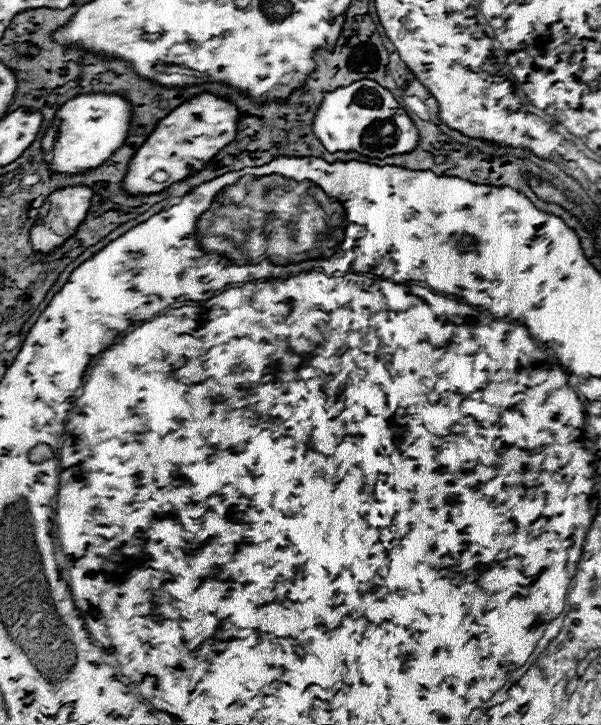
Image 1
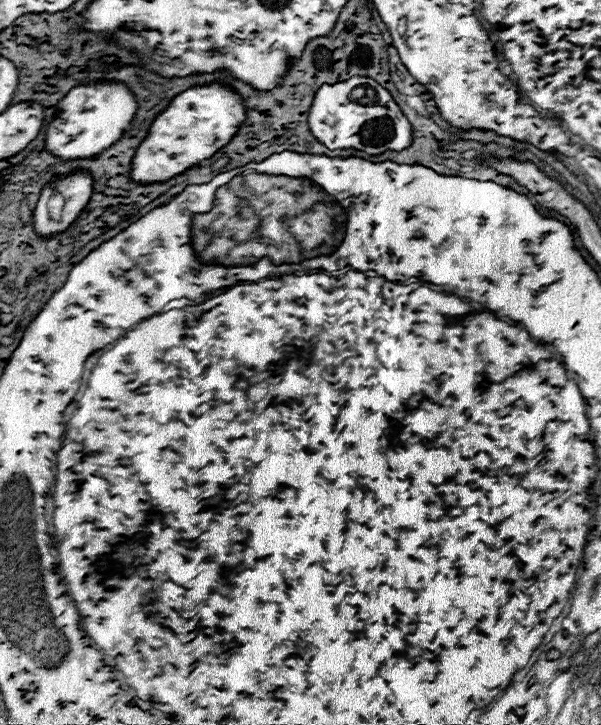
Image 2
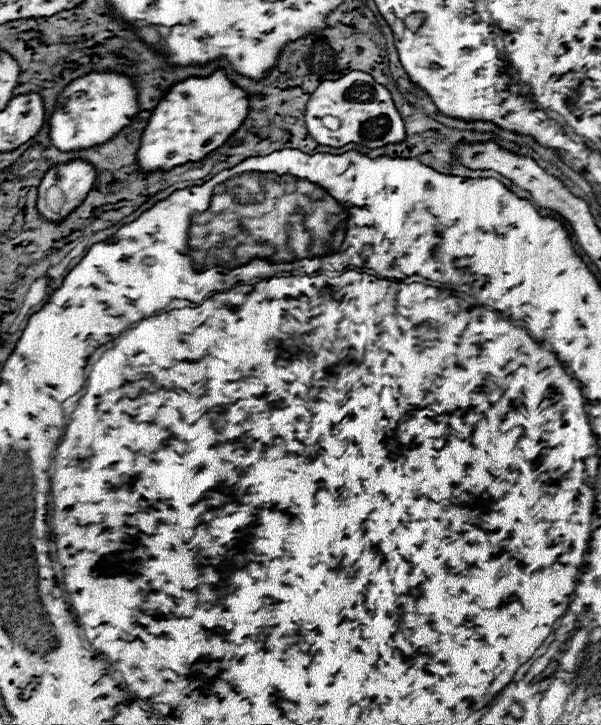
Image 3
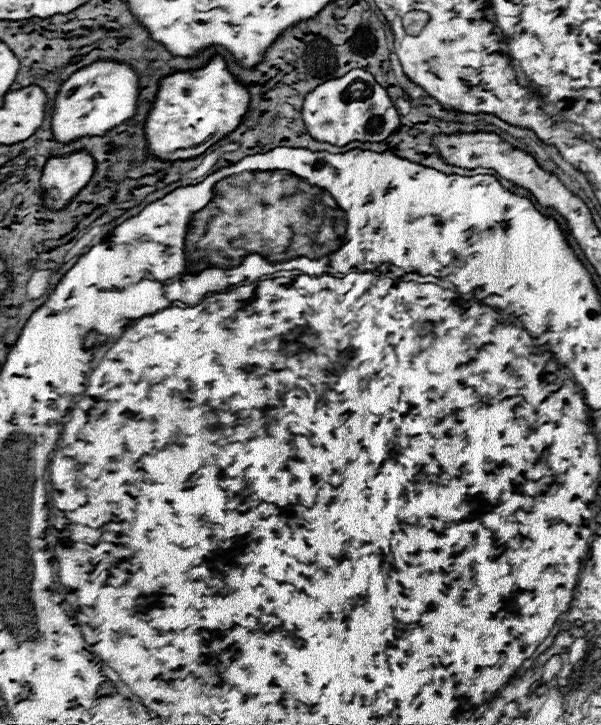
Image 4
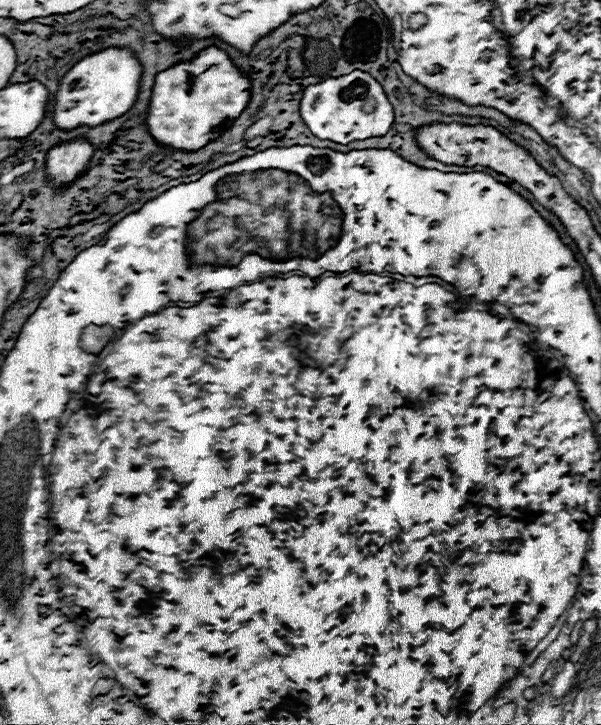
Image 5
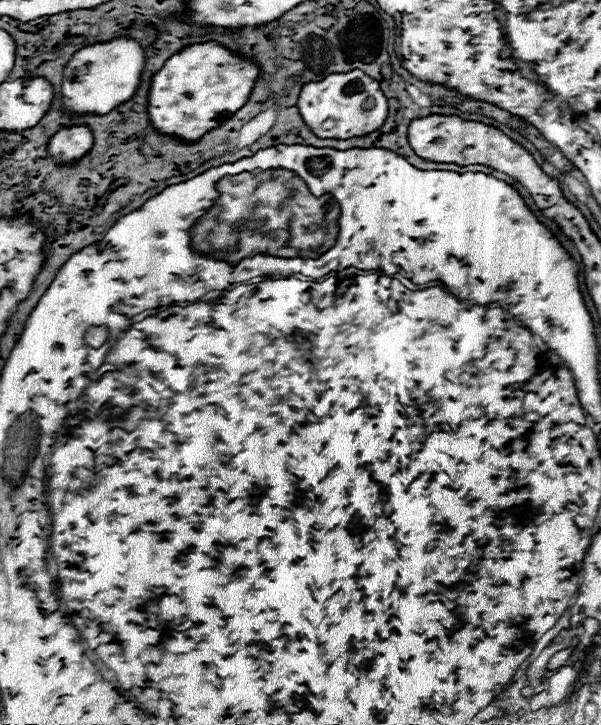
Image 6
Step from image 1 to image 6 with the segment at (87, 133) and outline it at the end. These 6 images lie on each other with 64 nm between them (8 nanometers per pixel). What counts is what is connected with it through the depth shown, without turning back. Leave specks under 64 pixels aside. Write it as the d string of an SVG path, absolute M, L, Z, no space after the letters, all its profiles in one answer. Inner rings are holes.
M126 36L80 48L64 68L64 78L62 78L64 108L76 114L86 114L86 112L108 114L112 108L134 96L140 84L144 62L146 54L142 46Z

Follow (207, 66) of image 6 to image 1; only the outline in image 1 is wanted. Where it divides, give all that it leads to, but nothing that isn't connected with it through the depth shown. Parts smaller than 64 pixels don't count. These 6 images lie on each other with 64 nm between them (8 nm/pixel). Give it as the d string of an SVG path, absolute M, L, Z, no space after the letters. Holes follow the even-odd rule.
M210 92L196 94L194 98L188 98L180 106L170 112L170 116L164 116L154 132L148 136L148 140L138 148L134 154L134 160L130 160L128 174L124 178L124 186L130 194L150 194L160 192L174 184L176 180L186 178L192 172L198 172L204 168L204 164L214 158L226 144L230 144L236 136L240 112L238 106L226 98L220 98ZM162 170L168 174L166 182L156 182L152 176Z

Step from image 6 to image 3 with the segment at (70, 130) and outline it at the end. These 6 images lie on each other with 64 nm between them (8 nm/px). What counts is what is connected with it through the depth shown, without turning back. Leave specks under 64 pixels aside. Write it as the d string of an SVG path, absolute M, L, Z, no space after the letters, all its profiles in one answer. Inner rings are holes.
M70 160L66 164L52 166L44 174L40 188L38 188L38 210L50 220L66 218L84 200L84 196L88 194L88 190L94 184L94 178L96 178L94 166L86 164L86 160ZM52 186L60 188L60 192L64 196L64 204L60 206L58 214L54 214L46 206L46 194Z

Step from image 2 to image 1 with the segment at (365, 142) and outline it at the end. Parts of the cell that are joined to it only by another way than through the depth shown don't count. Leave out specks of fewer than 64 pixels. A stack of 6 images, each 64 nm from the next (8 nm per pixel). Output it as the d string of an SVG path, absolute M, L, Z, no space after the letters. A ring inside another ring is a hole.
M358 80L354 84L324 92L322 104L312 120L312 132L328 152L354 150L370 158L410 152L418 144L418 130L406 110L396 102L390 90L382 88L374 80Z

